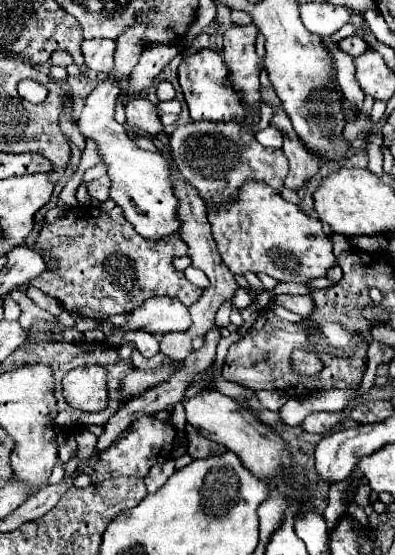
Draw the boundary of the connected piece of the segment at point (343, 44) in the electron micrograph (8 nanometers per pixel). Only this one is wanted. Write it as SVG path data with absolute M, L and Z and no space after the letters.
M352 35L352 37L342 39L342 41L338 43L338 47L340 47L342 51L346 51L348 55L358 57L358 55L362 55L362 53L368 49L368 43L366 43L360 35Z

